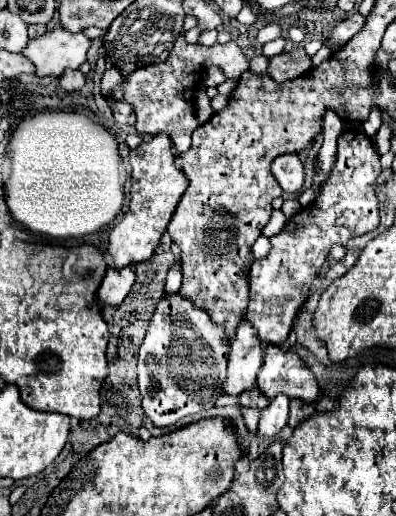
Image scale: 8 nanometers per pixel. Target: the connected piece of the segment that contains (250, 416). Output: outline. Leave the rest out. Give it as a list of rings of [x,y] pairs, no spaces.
[[[241,407],[241,412],[244,416],[249,433],[255,435],[257,433],[260,411],[256,408]]]

